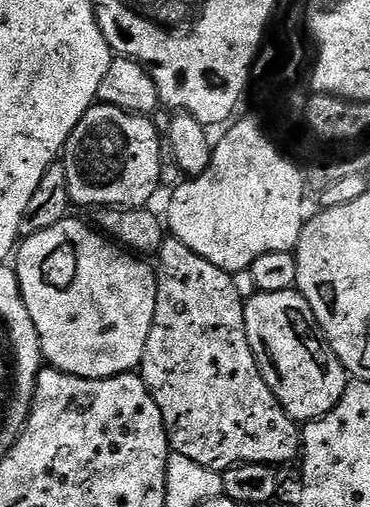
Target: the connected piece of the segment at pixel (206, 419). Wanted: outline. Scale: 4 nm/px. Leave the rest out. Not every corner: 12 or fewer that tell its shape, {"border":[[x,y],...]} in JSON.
{"border":[[156,253],[140,375],[171,452],[297,461],[233,275]]}

